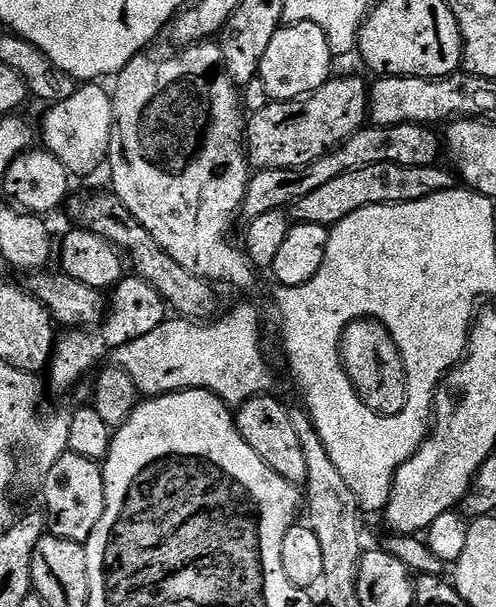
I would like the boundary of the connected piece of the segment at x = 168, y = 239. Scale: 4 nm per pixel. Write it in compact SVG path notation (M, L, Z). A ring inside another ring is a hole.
M200 41L184 48L168 59L150 59L147 53L134 55L114 80L113 129L106 161L111 167L110 190L181 269L189 269L189 273L212 284L228 283L247 291L255 283L256 268L251 266L246 250L234 247L227 236L247 196L249 178L241 95L223 69L218 42Z

